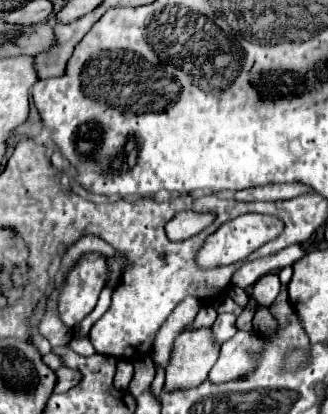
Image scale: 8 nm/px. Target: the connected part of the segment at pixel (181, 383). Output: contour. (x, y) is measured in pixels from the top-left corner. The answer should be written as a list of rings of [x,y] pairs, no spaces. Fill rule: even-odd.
[[[200,328],[194,332],[184,332],[180,338],[174,340],[170,362],[165,372],[164,392],[176,392],[176,390],[190,390],[202,384],[208,378],[210,368],[218,360],[218,346],[212,342],[210,328]]]

